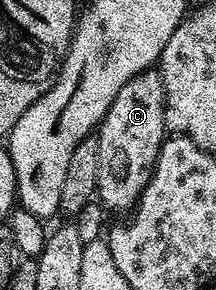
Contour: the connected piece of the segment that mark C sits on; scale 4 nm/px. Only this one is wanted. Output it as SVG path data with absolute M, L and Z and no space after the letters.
M157 68L145 69L140 75L124 83L124 87L120 87L120 95L116 95L116 99L103 115L96 136L100 167L100 171L96 171L97 200L102 200L106 205L135 206L138 196L154 173L154 164L158 161L162 142L168 136L166 92Z

